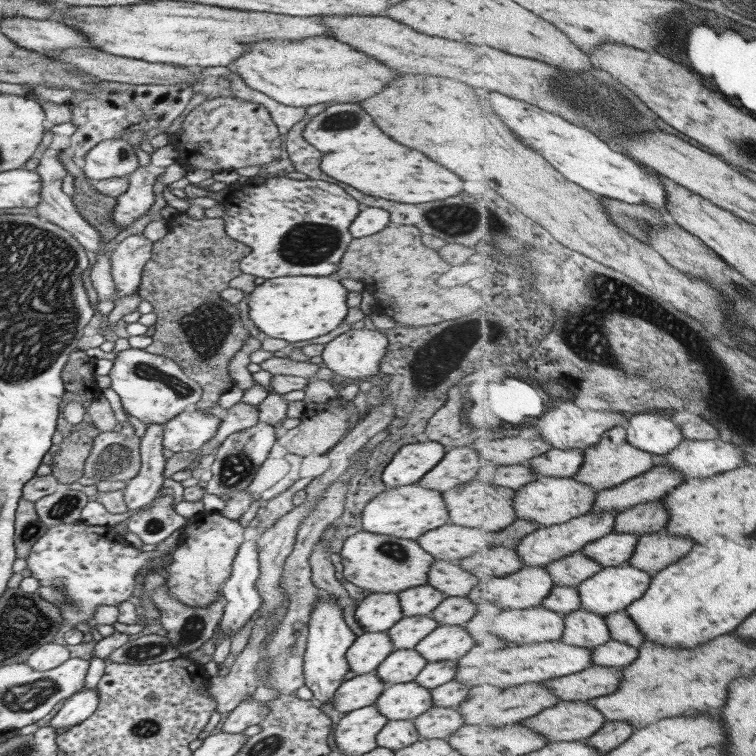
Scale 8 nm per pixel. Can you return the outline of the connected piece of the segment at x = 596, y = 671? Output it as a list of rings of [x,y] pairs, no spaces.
[[[592,664],[589,668],[545,681],[561,701],[591,701],[619,690],[624,671],[617,667]]]

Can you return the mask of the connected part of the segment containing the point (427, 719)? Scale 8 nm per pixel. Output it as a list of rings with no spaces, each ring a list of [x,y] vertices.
[[[431,706],[412,721],[418,739],[446,739],[463,725],[463,716],[454,707]]]

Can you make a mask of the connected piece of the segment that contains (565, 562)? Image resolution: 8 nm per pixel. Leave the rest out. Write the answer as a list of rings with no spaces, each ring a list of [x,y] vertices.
[[[583,551],[575,552],[547,566],[554,585],[577,587],[602,570],[602,564]]]

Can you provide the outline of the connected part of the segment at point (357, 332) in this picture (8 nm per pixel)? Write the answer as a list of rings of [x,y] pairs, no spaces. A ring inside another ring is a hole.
[[[349,329],[328,343],[324,344],[320,354],[323,366],[329,368],[336,376],[355,380],[368,380],[379,370],[379,363],[388,352],[387,339],[379,330]]]

